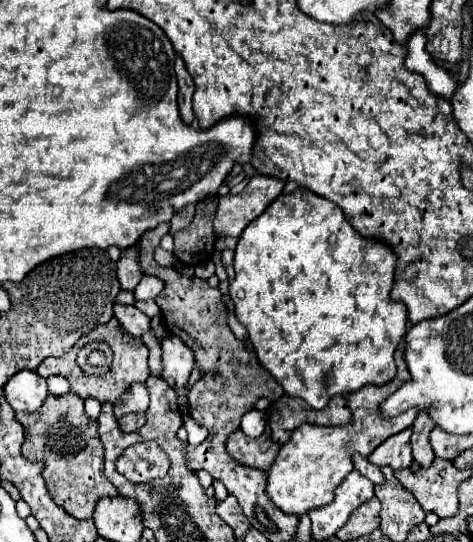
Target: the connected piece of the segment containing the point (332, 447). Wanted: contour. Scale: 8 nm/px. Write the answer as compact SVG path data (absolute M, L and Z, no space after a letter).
M402 343L396 349L396 365L398 365L398 375L386 383L386 385L366 385L354 393L350 393L350 411L354 415L354 423L350 427L312 427L312 425L302 425L294 431L292 439L282 445L278 451L270 471L268 471L268 481L266 481L266 495L274 501L278 509L282 509L288 515L306 515L308 511L316 507L324 507L332 503L334 499L334 489L336 485L354 469L352 455L362 453L370 455L380 443L384 443L388 437L394 433L400 433L402 429L408 429L414 419L416 419L416 409L406 411L404 415L386 419L382 417L376 409L378 405L390 397L406 379L410 379L406 361L404 361L404 351Z

